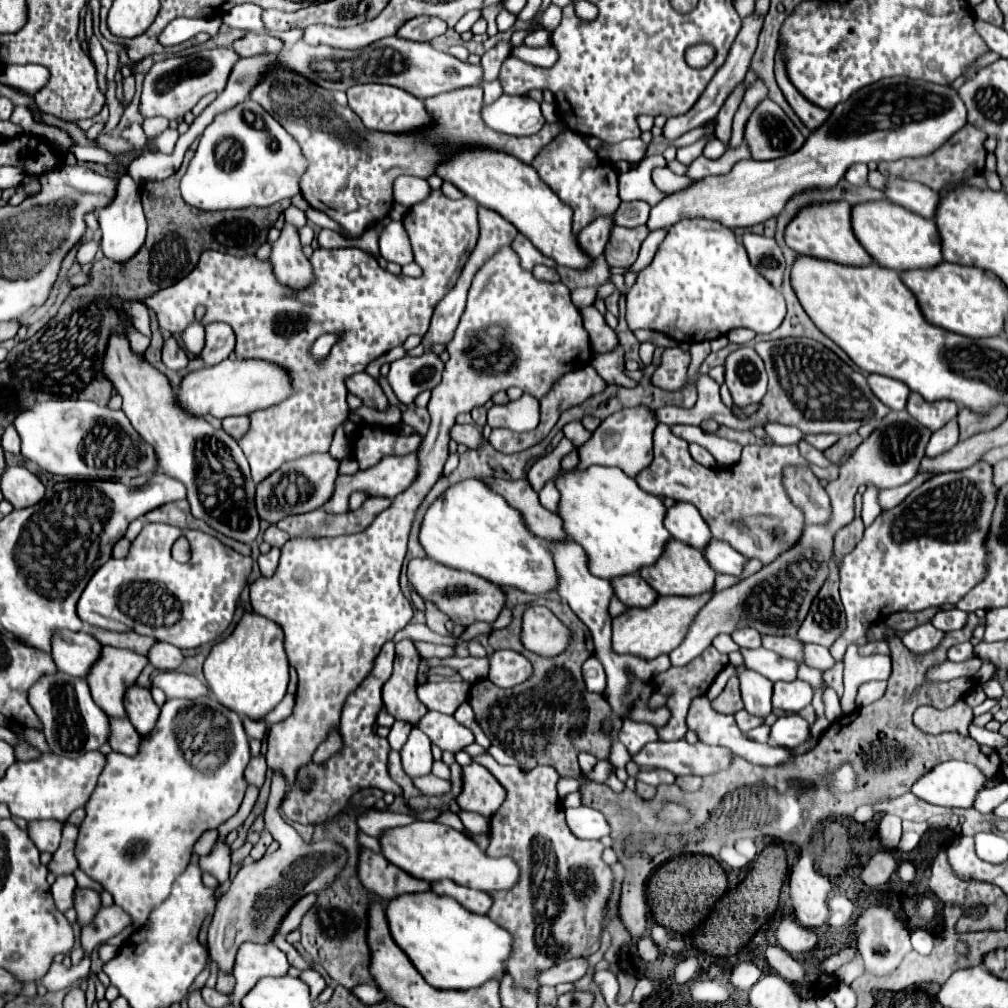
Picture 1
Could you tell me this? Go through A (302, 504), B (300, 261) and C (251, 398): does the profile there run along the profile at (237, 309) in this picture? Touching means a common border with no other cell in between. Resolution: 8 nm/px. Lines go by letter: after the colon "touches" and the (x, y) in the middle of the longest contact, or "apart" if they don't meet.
A: touches (291, 460)
B: touches (289, 286)
C: touches (279, 366)

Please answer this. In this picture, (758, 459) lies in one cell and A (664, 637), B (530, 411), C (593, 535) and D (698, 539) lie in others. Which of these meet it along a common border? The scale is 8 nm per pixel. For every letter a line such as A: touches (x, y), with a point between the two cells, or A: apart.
A: touches (756, 558)
B: apart
C: touches (645, 490)
D: touches (699, 514)

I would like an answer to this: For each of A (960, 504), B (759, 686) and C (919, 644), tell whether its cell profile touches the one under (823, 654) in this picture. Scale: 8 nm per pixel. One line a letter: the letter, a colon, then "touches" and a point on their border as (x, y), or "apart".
A: touches (831, 655)
B: apart
C: apart

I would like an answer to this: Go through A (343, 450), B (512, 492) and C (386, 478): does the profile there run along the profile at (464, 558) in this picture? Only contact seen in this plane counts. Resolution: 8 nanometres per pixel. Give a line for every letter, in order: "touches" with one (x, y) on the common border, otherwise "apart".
A: apart
B: touches (513, 508)
C: apart

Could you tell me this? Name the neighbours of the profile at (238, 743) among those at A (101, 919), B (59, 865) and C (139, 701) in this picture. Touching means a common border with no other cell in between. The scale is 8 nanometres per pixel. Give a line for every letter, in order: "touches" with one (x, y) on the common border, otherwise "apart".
A: touches (128, 913)
B: touches (74, 847)
C: touches (155, 723)

